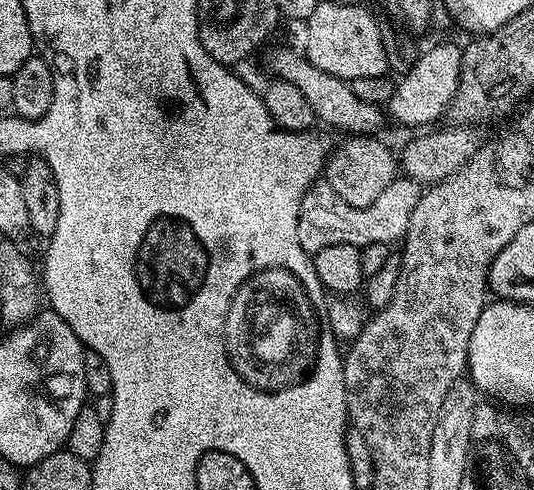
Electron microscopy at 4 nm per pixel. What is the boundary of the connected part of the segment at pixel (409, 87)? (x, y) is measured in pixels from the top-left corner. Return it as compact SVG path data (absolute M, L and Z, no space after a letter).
M442 42L439 44L439 46L434 46L431 48L431 50L423 49L421 53L418 55L418 63L409 70L408 73L405 74L405 76L395 85L394 87L394 95L390 98L390 101L388 103L388 114L390 117L390 114L392 117L395 118L396 121L399 122L402 126L422 126L418 128L426 128L429 126L426 126L429 124L429 122L434 122L437 120L438 117L441 116L441 114L445 115L447 111L450 109L450 102L454 99L456 96L456 92L458 91L458 85L460 84L460 68L462 67L462 51L463 47L461 45L459 46L453 46L450 42Z

